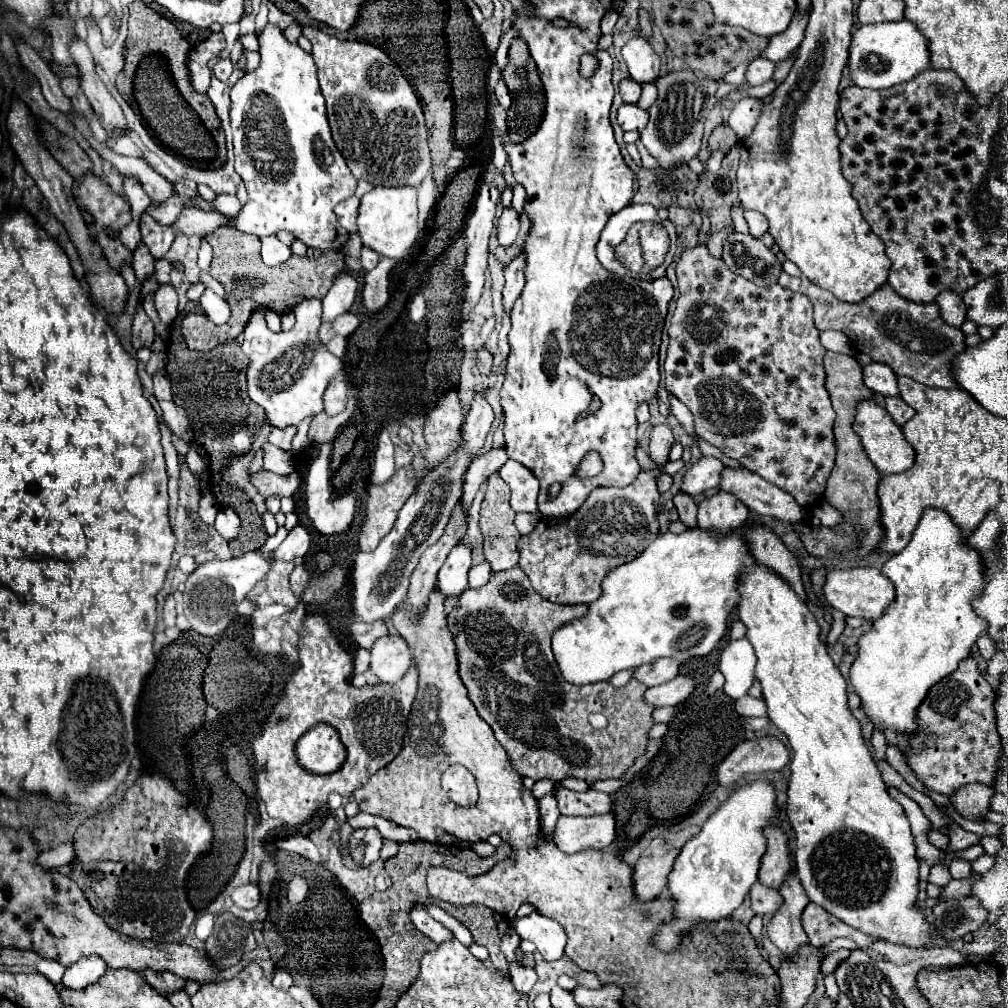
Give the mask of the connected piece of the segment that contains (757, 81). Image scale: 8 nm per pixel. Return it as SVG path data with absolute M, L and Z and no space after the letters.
M758 57L756 61L752 61L752 63L748 65L746 81L748 81L752 87L754 87L754 85L762 85L762 83L766 83L766 81L772 77L774 67L776 67L776 65L774 65L772 61Z

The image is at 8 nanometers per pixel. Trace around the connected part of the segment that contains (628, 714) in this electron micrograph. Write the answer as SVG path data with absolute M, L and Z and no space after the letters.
M512 567L508 571L502 571L502 573L492 573L490 581L480 587L480 589L466 589L460 597L458 597L458 603L456 607L452 609L452 613L448 615L448 627L450 631L454 633L456 637L456 649L458 649L458 667L460 667L460 677L462 677L462 683L466 685L468 689L468 697L470 701L474 703L474 707L478 709L478 715L492 727L494 731L494 737L496 741L506 749L508 753L508 761L512 765L512 769L524 779L524 777L532 777L534 781L542 781L542 779L550 779L554 783L560 783L562 779L568 779L568 777L576 777L576 779L584 779L588 785L594 785L596 781L604 781L604 779L620 779L628 773L628 769L636 763L638 757L642 757L646 753L646 747L650 743L650 729L656 725L654 723L654 717L652 713L656 711L654 705L648 705L644 701L644 693L648 691L646 685L640 685L640 681L634 681L634 677L630 679L628 685L624 687L614 687L610 685L608 681L604 683L596 683L596 685L572 685L568 683L556 661L554 661L554 655L552 655L552 647L550 647L550 639L552 639L552 633L556 629L560 629L562 625L566 623L572 623L574 619L580 619L584 613L588 613L588 605L556 605L556 603L550 603L548 599L540 597L532 585L530 585L530 579L528 575L520 569L520 567Z

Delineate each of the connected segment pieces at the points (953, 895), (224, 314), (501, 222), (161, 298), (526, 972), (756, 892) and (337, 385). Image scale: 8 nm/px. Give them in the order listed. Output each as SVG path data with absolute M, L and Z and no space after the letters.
M970 873L964 879L952 879L944 889L942 889L942 897L940 901L948 901L948 899L960 899L964 895L972 893L972 885L980 879L978 873Z
M204 291L204 295L200 297L200 305L206 311L208 319L214 323L224 323L230 317L230 309L228 309L228 301L224 297L216 297L208 291Z
M512 205L504 207L500 219L498 219L498 241L500 245L512 245L520 229L520 215Z
M160 285L154 294L154 304L162 323L170 326L178 315L178 293L174 285Z
M516 961L510 963L510 979L520 993L530 993L538 981L538 973L532 967L516 965Z
M756 881L750 889L750 899L752 899L752 911L758 915L764 913L776 913L776 909L780 909L782 905L782 897L778 891L764 887L760 881Z
M334 379L326 393L324 393L324 411L328 415L338 415L344 411L346 407L346 383L342 379Z

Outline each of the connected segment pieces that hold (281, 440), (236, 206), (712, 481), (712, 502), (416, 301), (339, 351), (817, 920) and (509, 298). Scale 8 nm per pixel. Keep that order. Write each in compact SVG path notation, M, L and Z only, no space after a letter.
M294 425L288 427L288 429L272 429L270 443L283 451L290 452L294 435L296 435L296 427Z
M218 195L214 201L202 201L202 199L196 199L194 201L196 205L200 205L202 209L206 209L206 211L210 211L210 209L216 209L216 211L220 211L220 213L224 213L224 215L236 215L240 209L242 209L242 203L238 201L238 197L236 195Z
M702 457L696 465L692 465L686 475L680 491L688 495L704 493L706 489L720 485L720 469L724 469L724 463L718 457Z
M722 489L698 505L698 525L704 529L730 531L748 521L748 517L750 509L738 497L732 497L732 493L724 493Z
M420 293L410 301L408 317L410 317L412 321L422 321L422 319L424 319L424 297L422 297Z
M336 335L334 339L330 339L328 341L328 345L326 345L334 355L338 355L338 357L344 357L346 355L346 351L348 351L348 341L344 339L344 337L340 337L340 335Z
M810 903L808 909L804 909L802 927L804 927L810 943L816 945L816 947L828 945L832 939L838 939L838 937L848 937L856 945L862 945L862 947L866 947L866 945L876 941L870 935L848 927L838 917L832 917L826 909L820 909L820 905L816 905L816 903Z
M520 249L516 253L516 257L512 257L508 267L504 267L506 285L504 285L502 295L504 295L504 309L506 311L512 311L512 305L524 287L524 265L526 265L526 257L524 257L524 251Z

